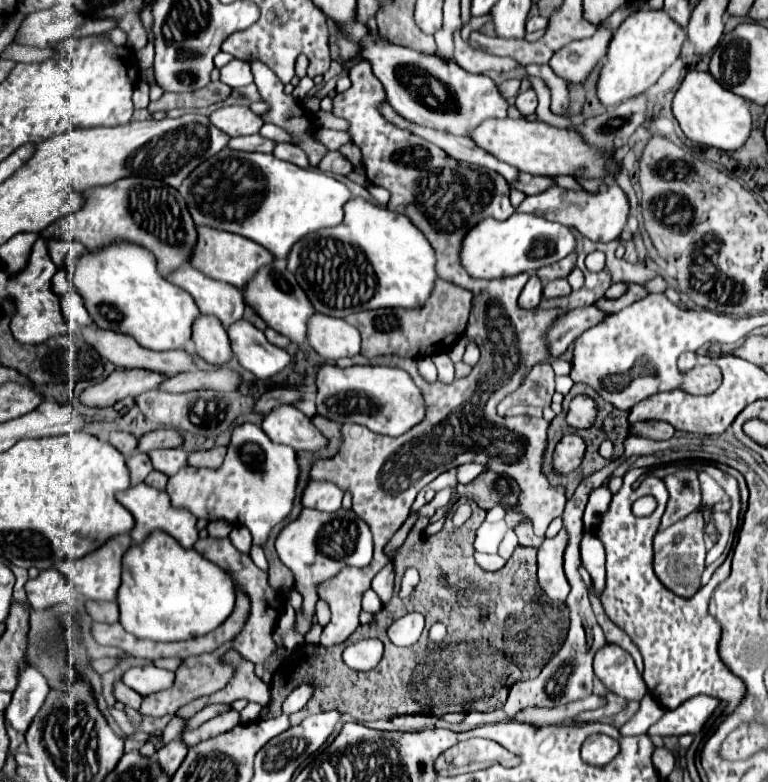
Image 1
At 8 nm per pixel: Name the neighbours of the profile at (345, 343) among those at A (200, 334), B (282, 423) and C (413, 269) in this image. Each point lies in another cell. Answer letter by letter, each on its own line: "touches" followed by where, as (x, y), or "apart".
A: apart
B: apart
C: touches (328, 315)

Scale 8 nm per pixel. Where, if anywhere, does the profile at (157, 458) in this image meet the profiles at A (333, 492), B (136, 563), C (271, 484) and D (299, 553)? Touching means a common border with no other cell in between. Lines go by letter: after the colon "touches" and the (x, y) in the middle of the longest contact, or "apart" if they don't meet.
A: apart
B: apart
C: touches (178, 471)
D: apart

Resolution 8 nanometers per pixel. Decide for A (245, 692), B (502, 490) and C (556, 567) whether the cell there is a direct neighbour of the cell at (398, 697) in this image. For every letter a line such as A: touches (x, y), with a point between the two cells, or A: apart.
A: touches (270, 694)
B: touches (477, 504)
C: touches (540, 585)

